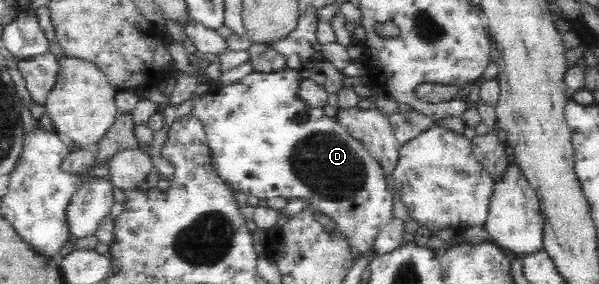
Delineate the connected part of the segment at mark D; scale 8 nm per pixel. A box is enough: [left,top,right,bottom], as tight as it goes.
[147,67,394,252]

